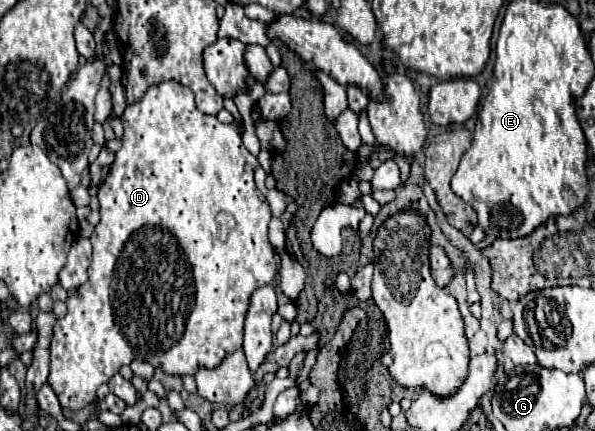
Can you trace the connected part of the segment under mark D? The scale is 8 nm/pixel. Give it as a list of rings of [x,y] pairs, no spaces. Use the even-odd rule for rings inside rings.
[[[163,81],[163,83],[151,85],[139,103],[129,105],[125,109],[125,113],[121,115],[121,123],[125,129],[123,145],[115,155],[115,163],[111,165],[107,179],[97,189],[101,221],[95,227],[95,233],[91,237],[93,259],[89,265],[89,279],[87,283],[79,285],[73,295],[69,295],[67,315],[55,323],[55,333],[51,337],[51,369],[49,369],[47,385],[55,391],[61,407],[71,409],[71,411],[77,411],[77,409],[83,409],[95,403],[97,387],[107,383],[109,377],[113,377],[119,371],[119,367],[129,365],[133,359],[147,361],[153,367],[159,367],[163,373],[179,375],[179,377],[195,375],[195,371],[201,367],[205,369],[217,367],[229,353],[239,349],[243,343],[243,321],[245,321],[253,291],[263,285],[271,285],[277,275],[275,251],[267,239],[267,225],[271,221],[271,209],[269,209],[265,195],[257,189],[253,181],[253,171],[257,169],[259,161],[243,147],[241,133],[235,125],[225,125],[217,121],[217,117],[201,113],[195,107],[191,89],[187,89],[185,85],[179,85],[177,81]]]

